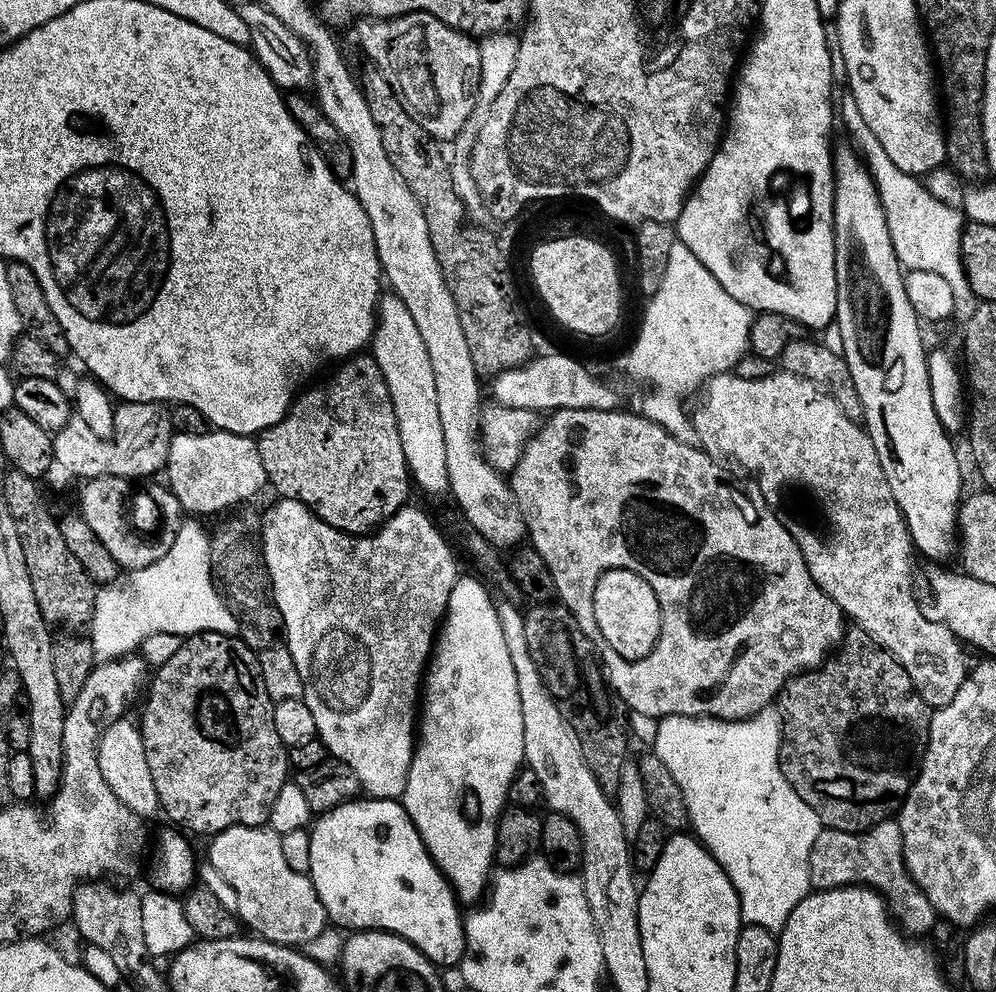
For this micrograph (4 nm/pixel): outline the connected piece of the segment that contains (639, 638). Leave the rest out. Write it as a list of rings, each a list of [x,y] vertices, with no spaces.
[[[608,566],[598,572],[596,584],[590,592],[590,618],[594,618],[594,626],[604,642],[604,648],[608,652],[612,652],[614,658],[618,658],[618,660],[640,658],[642,654],[646,654],[650,650],[650,646],[654,644],[654,640],[658,636],[658,608],[656,608],[650,588],[636,574],[616,568],[616,566]]]

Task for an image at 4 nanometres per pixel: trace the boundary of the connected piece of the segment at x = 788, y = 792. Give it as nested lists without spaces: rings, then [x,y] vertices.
[[[775,707],[763,708],[761,712],[748,716],[745,720],[717,720],[714,716],[659,717],[656,725],[654,751],[658,758],[662,758],[666,770],[670,770],[674,782],[682,790],[691,831],[695,833],[700,843],[711,852],[712,857],[722,865],[726,875],[732,879],[732,885],[738,894],[738,902],[740,903],[741,921],[744,924],[762,926],[766,930],[778,934],[786,926],[786,918],[790,918],[794,906],[798,906],[798,902],[802,902],[802,898],[806,898],[809,892],[813,891],[810,882],[810,850],[814,846],[814,838],[818,838],[818,834],[822,830],[822,825],[818,814],[814,814],[814,810],[810,810],[810,806],[806,806],[806,802],[802,802],[802,798],[790,786],[790,782],[786,782],[780,769],[780,716],[776,713]]]

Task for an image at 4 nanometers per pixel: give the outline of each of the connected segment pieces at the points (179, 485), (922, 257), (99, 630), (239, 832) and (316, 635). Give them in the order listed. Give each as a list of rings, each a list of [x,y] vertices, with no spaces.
[[[209,430],[204,435],[175,433],[164,470],[167,485],[178,498],[181,509],[194,516],[214,514],[247,503],[246,500],[268,484],[255,439],[219,430]]]
[[[853,118],[845,122],[844,128],[876,184],[882,210],[886,214],[886,226],[890,230],[890,242],[901,265],[908,270],[934,270],[934,274],[946,278],[946,282],[950,282],[950,290],[954,290],[955,315],[960,318],[971,316],[974,297],[960,257],[960,233],[964,230],[965,217],[960,217],[959,210],[951,208],[946,201],[932,196],[931,190],[923,188],[917,177],[898,170],[898,166],[890,162],[886,150],[882,150],[882,142],[874,138],[864,120]]]
[[[186,518],[181,521],[180,528],[175,532],[174,542],[168,548],[166,554],[162,558],[158,559],[156,562],[152,562],[150,566],[144,568],[133,569],[127,576],[120,576],[115,582],[110,582],[105,585],[97,587],[95,594],[94,610],[92,611],[92,616],[88,623],[88,639],[91,642],[93,659],[97,663],[104,663],[106,661],[112,661],[120,656],[131,655],[141,644],[142,640],[146,640],[152,636],[158,634],[176,634],[178,638],[183,638],[186,636],[192,636],[194,633],[200,632],[214,632],[214,633],[226,633],[228,635],[237,635],[239,633],[239,628],[237,626],[237,619],[234,618],[234,614],[230,613],[229,608],[225,605],[224,600],[221,598],[219,592],[216,589],[216,585],[212,580],[212,559],[210,558],[210,548],[211,548],[211,537],[209,533],[206,534],[203,526],[198,523],[194,518]]]
[[[235,824],[216,833],[207,844],[208,860],[213,870],[236,895],[234,911],[237,917],[247,929],[253,928],[250,930],[259,939],[275,944],[307,946],[329,927],[328,915],[314,890],[311,875],[290,870],[282,854],[279,833],[268,826],[255,828]]]
[[[283,498],[275,502],[277,504],[262,516],[264,561],[268,567],[268,576],[272,579],[272,599],[276,601],[276,608],[280,611],[282,636],[294,658],[294,666],[298,666],[298,674],[302,674],[302,699],[306,706],[310,706],[310,714],[314,714],[316,735],[328,747],[329,757],[341,760],[346,766],[350,766],[350,770],[354,770],[361,789],[369,797],[378,800],[403,797],[412,761],[412,749],[415,748],[418,739],[418,701],[422,696],[422,681],[444,612],[448,609],[450,590],[454,590],[454,582],[458,575],[456,556],[436,530],[431,518],[420,508],[402,507],[375,530],[367,534],[353,535],[351,532],[339,532],[334,526],[322,522],[322,518],[315,516],[302,502]]]

